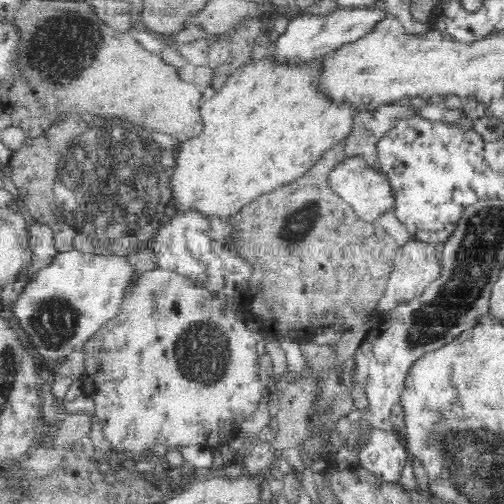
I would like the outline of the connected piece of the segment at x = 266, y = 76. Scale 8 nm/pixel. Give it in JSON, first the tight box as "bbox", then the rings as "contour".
{"bbox":[172,58,358,216],"contour":[[[262,58],[238,68],[214,96],[200,106],[204,130],[200,136],[181,142],[176,152],[172,175],[173,211],[198,210],[207,216],[236,214],[242,206],[254,200],[258,194],[266,194],[294,178],[301,178],[310,167],[322,158],[322,154],[343,143],[354,124],[358,110],[348,101],[334,101],[322,90],[324,60],[278,61]]]}

